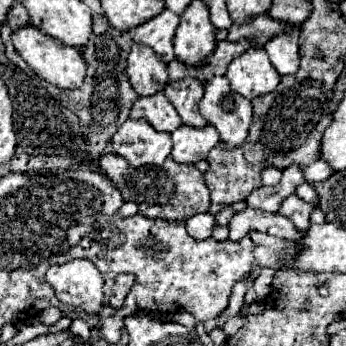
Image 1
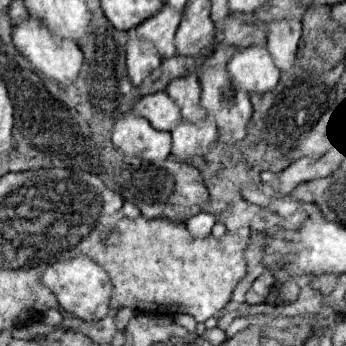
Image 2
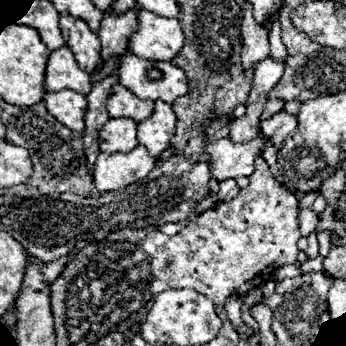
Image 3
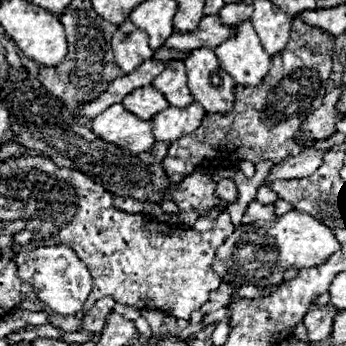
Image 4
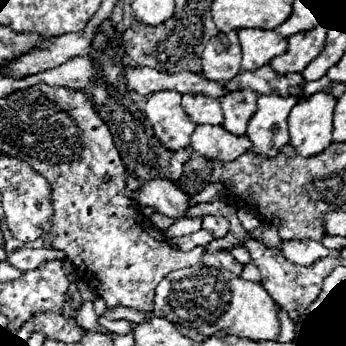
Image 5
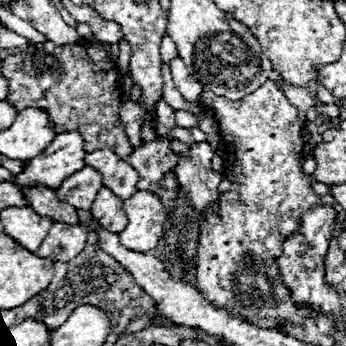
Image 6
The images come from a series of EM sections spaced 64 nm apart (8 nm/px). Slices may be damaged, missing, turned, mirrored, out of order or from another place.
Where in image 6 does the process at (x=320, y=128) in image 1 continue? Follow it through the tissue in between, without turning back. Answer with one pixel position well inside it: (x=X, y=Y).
(x=35, y=6)

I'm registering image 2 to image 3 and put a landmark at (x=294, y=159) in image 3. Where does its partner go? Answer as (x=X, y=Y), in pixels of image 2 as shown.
(x=272, y=247)

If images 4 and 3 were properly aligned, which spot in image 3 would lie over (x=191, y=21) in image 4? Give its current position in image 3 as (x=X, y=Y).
(x=90, y=44)

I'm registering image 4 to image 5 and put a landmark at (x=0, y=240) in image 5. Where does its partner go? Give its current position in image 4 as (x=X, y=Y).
(x=52, y=322)

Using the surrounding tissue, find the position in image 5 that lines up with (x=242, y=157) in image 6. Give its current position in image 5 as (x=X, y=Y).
(x=126, y=227)

